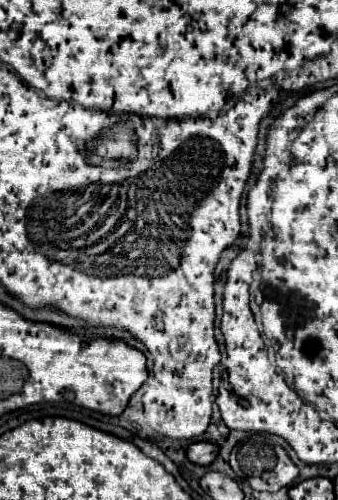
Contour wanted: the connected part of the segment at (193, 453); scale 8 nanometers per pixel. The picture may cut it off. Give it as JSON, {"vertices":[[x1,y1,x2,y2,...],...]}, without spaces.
{"vertices":[[194,442,190,444,190,448,186,450,188,458,194,462,194,464,202,464,202,466,208,466,214,462,214,458,218,456,218,444,214,442]]}

